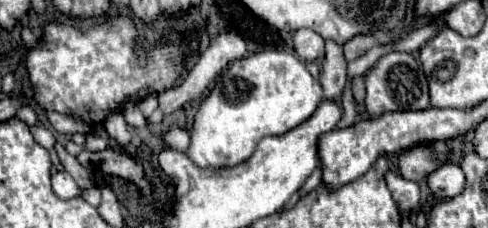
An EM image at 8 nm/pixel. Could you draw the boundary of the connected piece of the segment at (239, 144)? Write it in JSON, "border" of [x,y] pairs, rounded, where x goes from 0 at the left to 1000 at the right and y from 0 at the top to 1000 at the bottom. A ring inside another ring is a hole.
{"border":[[[533,224],[504,259],[488,259],[455,329],[455,382],[439,373],[426,425],[414,434],[389,566],[385,689],[406,732],[463,732],[463,724],[496,715],[516,680],[525,627],[537,601],[578,592],[602,566],[648,487],[656,443],[660,443],[660,382],[631,320],[627,285],[611,250],[582,224]]]}

